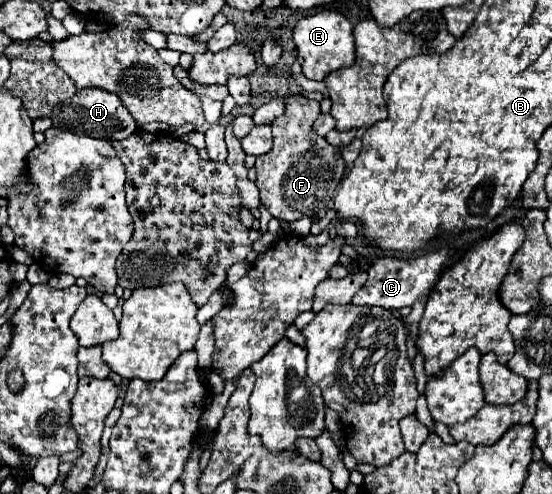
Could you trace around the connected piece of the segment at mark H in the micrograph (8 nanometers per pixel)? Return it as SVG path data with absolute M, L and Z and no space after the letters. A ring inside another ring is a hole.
M99 88L77 90L73 98L69 98L67 102L59 102L59 106L53 108L51 120L55 128L71 130L75 134L87 134L87 136L103 138L103 140L125 140L127 136L135 134L135 130L139 128L135 118L131 118L131 114L125 110L121 98L117 94L99 90Z

